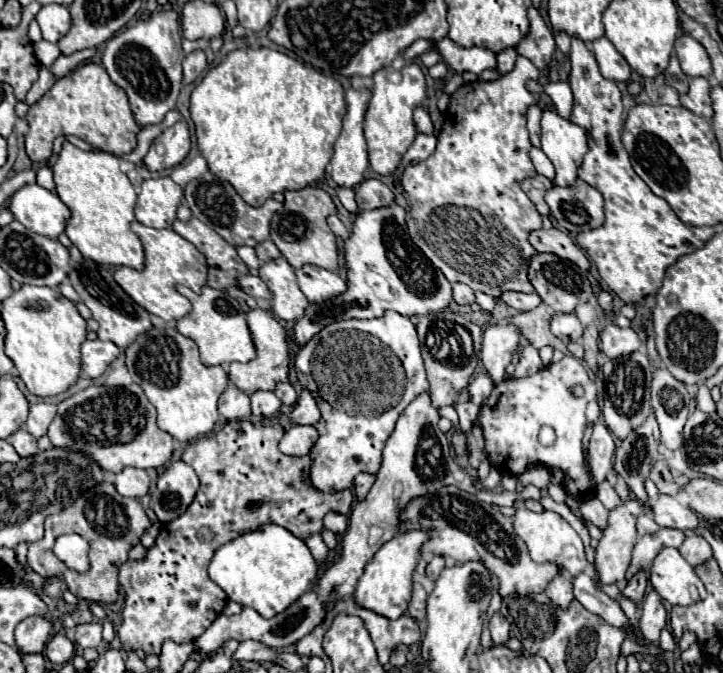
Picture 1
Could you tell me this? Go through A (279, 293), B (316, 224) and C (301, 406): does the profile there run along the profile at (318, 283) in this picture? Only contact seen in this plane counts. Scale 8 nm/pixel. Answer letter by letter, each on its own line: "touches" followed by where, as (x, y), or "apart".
A: touches (300, 287)
B: touches (317, 265)
C: apart

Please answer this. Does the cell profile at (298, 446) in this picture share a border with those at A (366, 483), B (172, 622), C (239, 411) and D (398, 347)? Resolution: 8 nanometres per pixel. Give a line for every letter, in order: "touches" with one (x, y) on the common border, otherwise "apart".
A: apart
B: touches (288, 454)
C: apart
D: touches (316, 439)

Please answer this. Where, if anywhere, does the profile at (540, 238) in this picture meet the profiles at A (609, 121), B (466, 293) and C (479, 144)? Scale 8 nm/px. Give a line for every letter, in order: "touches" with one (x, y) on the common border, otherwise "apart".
A: touches (582, 249)
B: apart
C: touches (530, 242)

